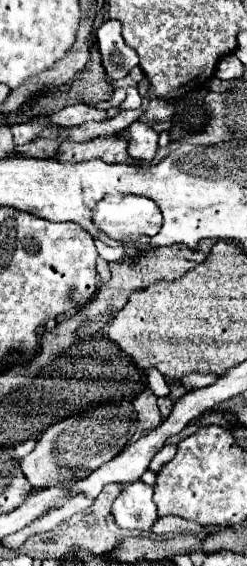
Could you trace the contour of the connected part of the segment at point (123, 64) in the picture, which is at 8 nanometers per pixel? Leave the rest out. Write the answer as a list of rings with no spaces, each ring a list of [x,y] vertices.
[[[106,20],[96,30],[96,38],[102,54],[102,66],[112,80],[124,78],[134,66],[138,66],[138,56],[130,46],[126,46],[118,20]]]

